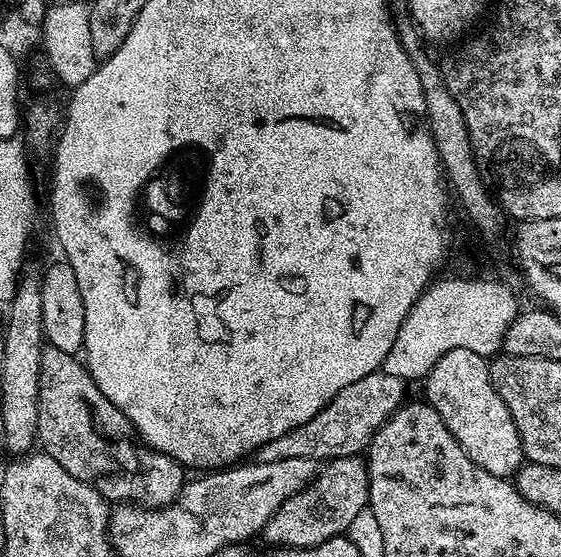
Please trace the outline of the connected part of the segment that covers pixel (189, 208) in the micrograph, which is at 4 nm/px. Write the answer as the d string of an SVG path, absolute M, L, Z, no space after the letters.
M194 140L177 144L177 148L169 148L165 156L153 163L153 173L139 194L135 194L129 216L133 228L137 228L145 240L153 240L153 244L163 246L163 250L172 250L193 232L193 224L197 224L197 216L201 216L201 208L205 208L205 196L209 196L209 180L213 176L213 151Z

